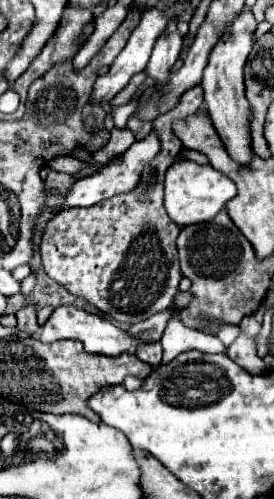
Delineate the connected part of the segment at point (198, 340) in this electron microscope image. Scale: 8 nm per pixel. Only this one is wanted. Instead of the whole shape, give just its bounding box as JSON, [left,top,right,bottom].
[160,306,226,366]

